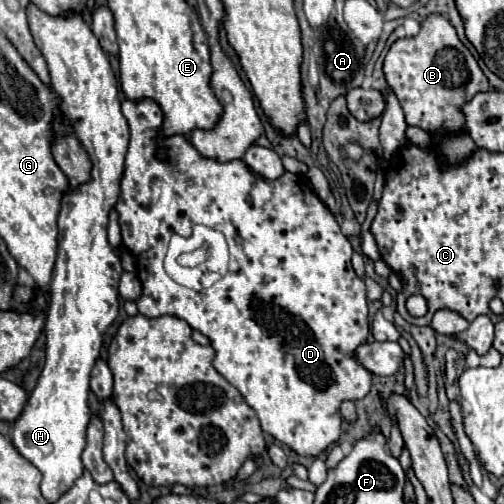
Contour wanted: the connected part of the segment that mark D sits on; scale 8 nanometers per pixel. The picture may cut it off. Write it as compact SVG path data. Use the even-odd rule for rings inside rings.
M151 98L125 100L121 104L121 108L123 108L123 116L127 118L129 128L131 128L131 142L129 142L129 150L127 150L127 156L125 156L125 174L123 174L123 180L121 180L121 196L119 196L119 202L117 202L115 210L119 212L123 244L127 246L127 250L133 254L133 258L137 262L137 276L139 276L141 286L143 286L141 298L137 300L139 312L147 318L159 318L159 316L165 316L165 314L167 316L177 316L177 318L183 318L193 330L199 330L201 334L205 334L211 340L211 346L215 350L215 370L219 370L219 374L223 374L223 378L231 386L235 386L241 392L241 396L245 398L245 402L257 412L257 418L261 422L263 432L271 434L281 444L287 444L299 456L319 456L327 446L331 446L339 440L339 434L341 434L339 406L341 406L341 402L343 400L359 400L359 398L367 396L369 388L371 388L371 374L367 374L367 370L363 370L363 366L359 366L355 362L355 358L351 358L351 350L355 350L355 346L359 346L359 342L367 342L367 338L369 338L369 318L367 318L365 282L351 268L353 248L351 248L349 240L341 234L335 216L317 198L317 194L309 188L305 178L301 178L297 174L291 174L291 172L285 172L277 180L265 180L265 178L259 178L259 174L255 174L243 160L215 162L215 160L203 158L189 144L189 140L183 134L163 136L163 132L161 132L163 112L161 112L159 104L153 102ZM159 150L165 152L165 158L157 158ZM195 224L205 224L209 228L215 228L215 230L223 232L225 238L227 238L227 244L229 244L229 252L231 252L229 272L225 274L225 278L221 278L219 282L215 282L207 290L185 288L185 286L177 284L175 280L171 280L165 274L165 268L163 268L163 258L165 258L165 252L167 252L169 238L173 234L181 234L185 238L191 236L191 228Z

